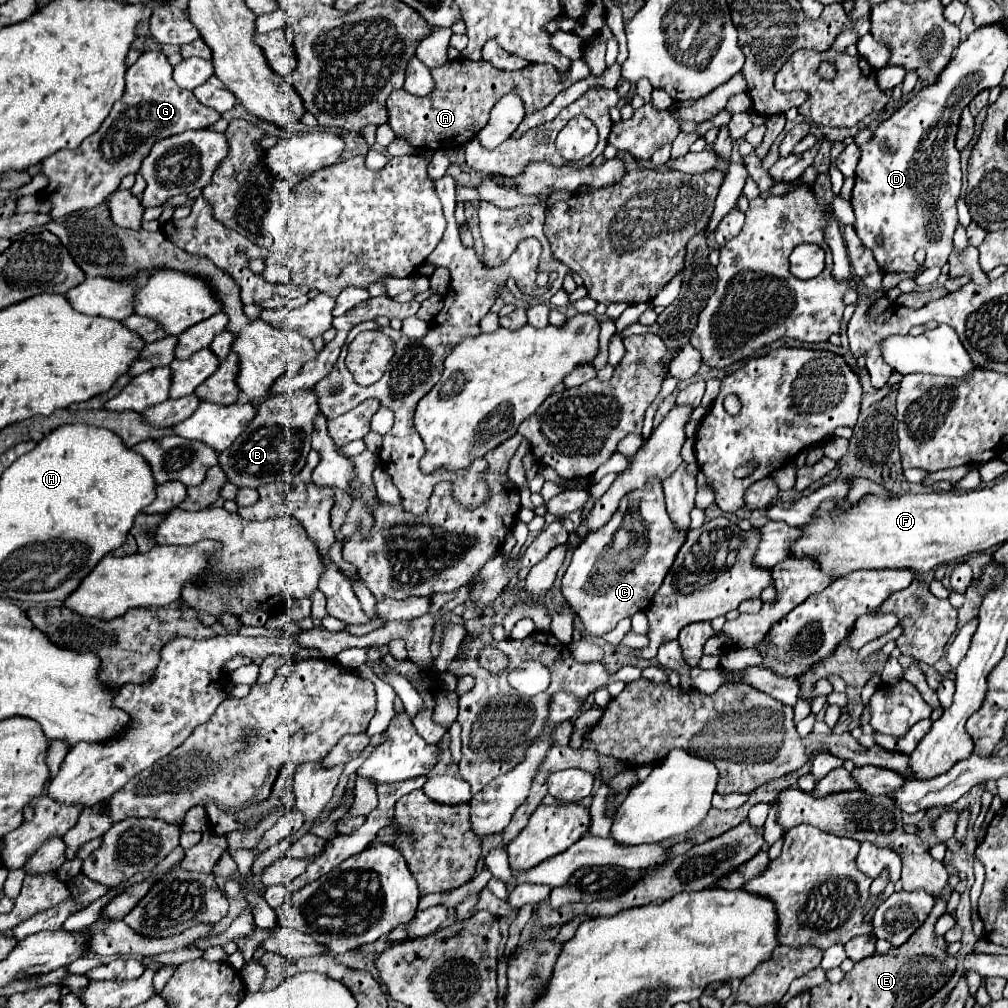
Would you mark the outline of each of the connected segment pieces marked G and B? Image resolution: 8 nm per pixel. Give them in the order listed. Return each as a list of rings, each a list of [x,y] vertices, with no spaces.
[[[142,52],[126,70],[124,94],[100,130],[86,138],[74,152],[56,152],[42,162],[42,174],[50,178],[50,186],[44,190],[52,200],[50,216],[56,220],[70,212],[102,204],[126,174],[138,174],[142,160],[158,140],[186,130],[210,128],[216,120],[220,120],[216,110],[202,106],[190,90],[182,90],[174,82],[172,66],[162,52]]]
[[[304,390],[294,396],[274,396],[266,398],[258,410],[250,426],[242,432],[234,446],[226,448],[218,456],[218,466],[224,470],[228,482],[234,486],[258,488],[272,482],[290,482],[306,464],[306,456],[310,448],[312,420],[318,414],[318,402],[314,390]]]

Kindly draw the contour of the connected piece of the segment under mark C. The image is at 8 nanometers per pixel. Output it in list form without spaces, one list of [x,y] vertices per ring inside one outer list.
[[[652,478],[646,482],[642,490],[628,492],[622,500],[618,510],[612,514],[610,522],[600,526],[598,530],[588,532],[586,540],[574,550],[572,562],[562,578],[562,594],[566,602],[576,610],[576,616],[582,620],[582,626],[586,634],[590,636],[602,636],[628,616],[634,616],[640,610],[646,610],[646,606],[652,602],[654,594],[664,582],[666,572],[670,570],[678,550],[686,542],[686,530],[676,528],[676,524],[670,520],[666,512],[666,502],[662,494],[662,484]]]

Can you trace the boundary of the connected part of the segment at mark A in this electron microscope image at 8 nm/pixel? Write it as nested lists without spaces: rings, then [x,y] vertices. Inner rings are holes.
[[[456,58],[454,62],[446,62],[432,70],[432,78],[436,80],[434,94],[426,98],[418,98],[406,94],[406,90],[394,90],[390,94],[386,107],[388,110],[388,123],[397,137],[406,139],[414,148],[420,150],[454,150],[456,146],[464,146],[474,138],[486,124],[492,106],[508,92],[516,92],[522,96],[526,114],[542,110],[558,96],[566,86],[572,82],[584,80],[590,74],[588,64],[580,58],[574,60],[570,66],[570,74],[566,74],[566,82],[558,82],[562,74],[554,74],[550,64],[528,64],[522,70],[498,70],[486,60],[466,60]]]

